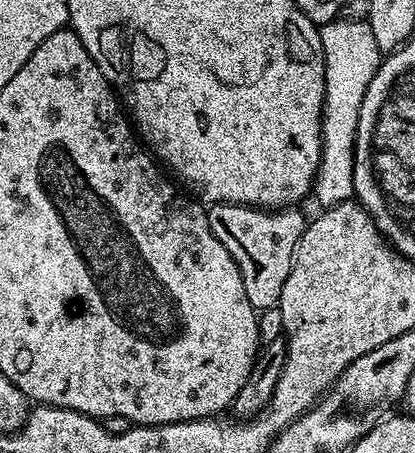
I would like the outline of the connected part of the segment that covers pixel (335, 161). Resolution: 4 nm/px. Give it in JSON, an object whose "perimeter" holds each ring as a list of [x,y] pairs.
{"perimeter":[[[336,19],[320,28],[321,47],[325,55],[325,99],[323,100],[323,146],[319,170],[315,172],[313,197],[320,201],[320,206],[340,205],[343,201],[352,200],[355,196],[353,187],[353,155],[357,139],[357,119],[361,115],[361,102],[365,99],[365,91],[369,91],[369,83],[373,83],[373,75],[377,75],[381,54],[377,47],[377,39],[373,39],[373,31],[363,19]]]}

